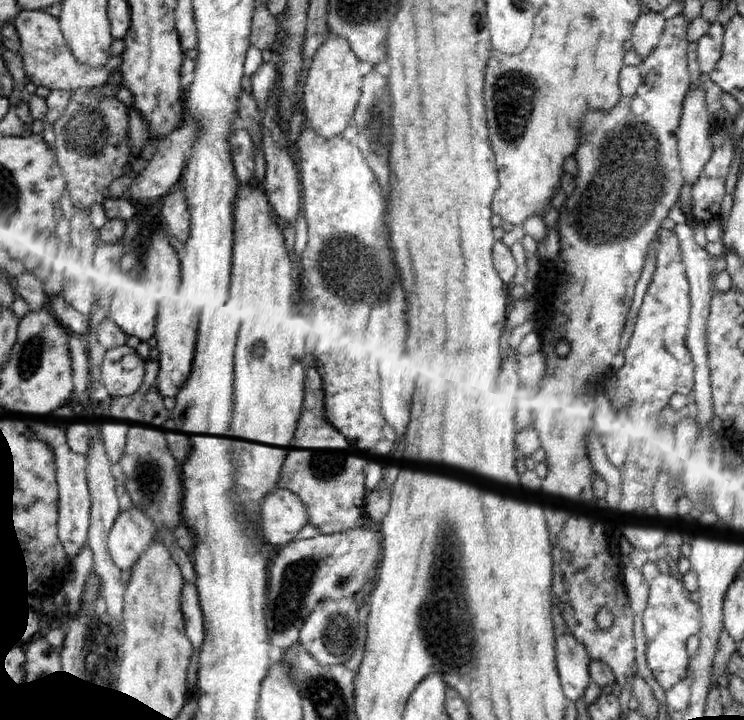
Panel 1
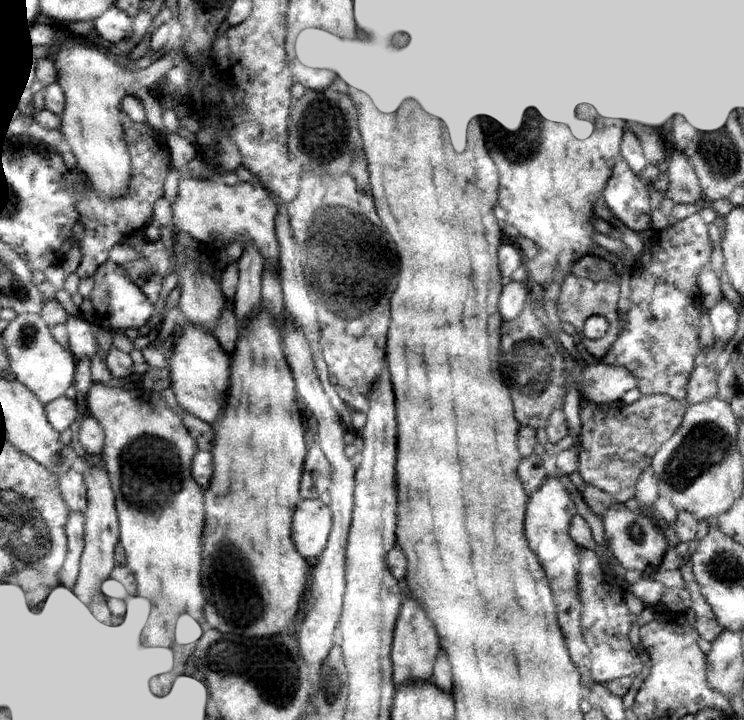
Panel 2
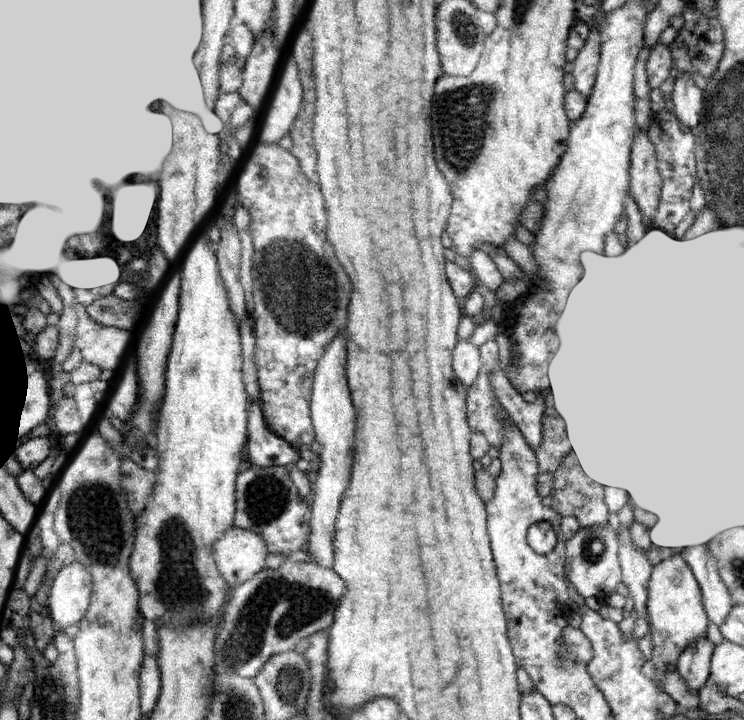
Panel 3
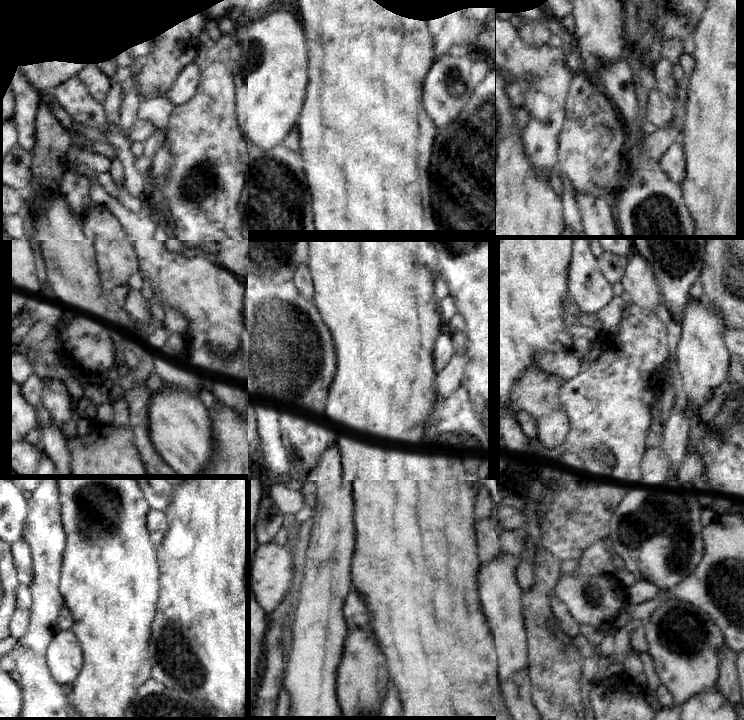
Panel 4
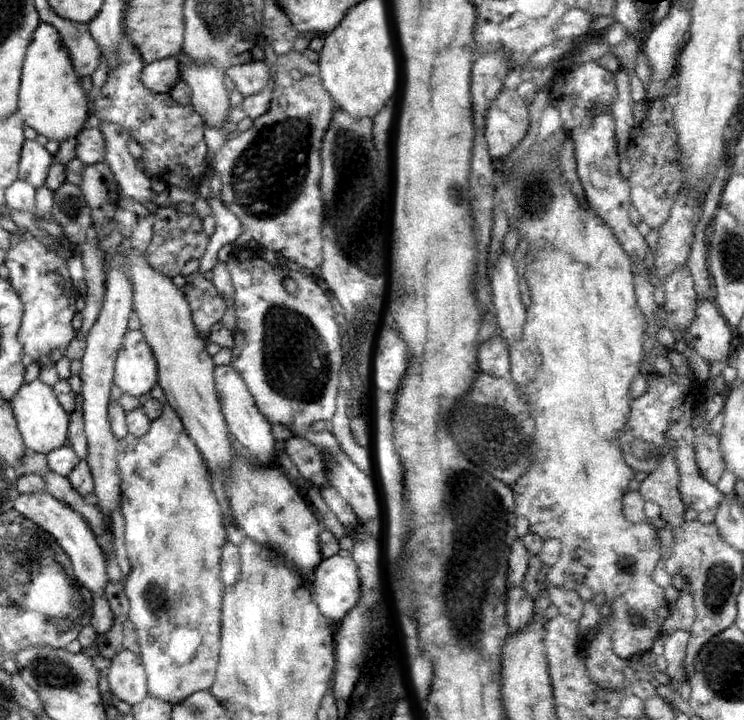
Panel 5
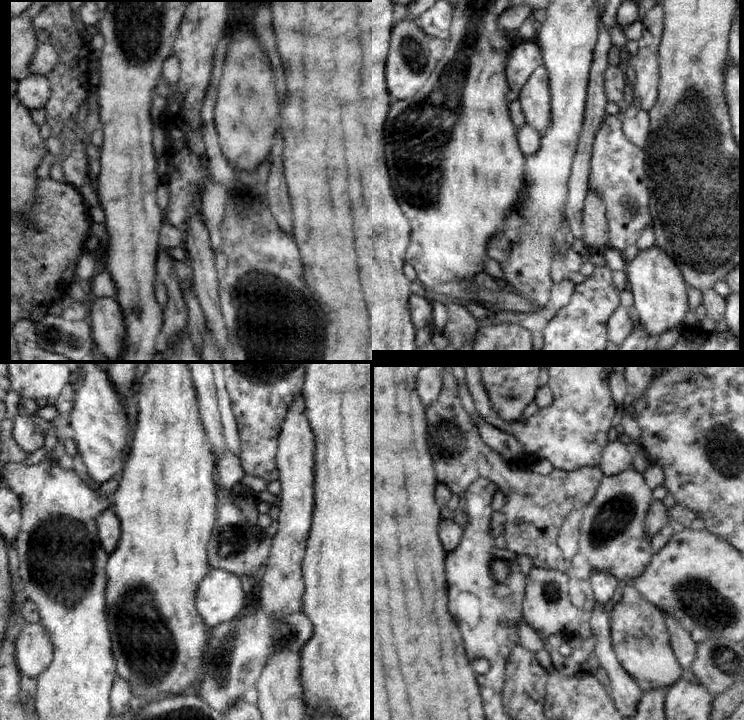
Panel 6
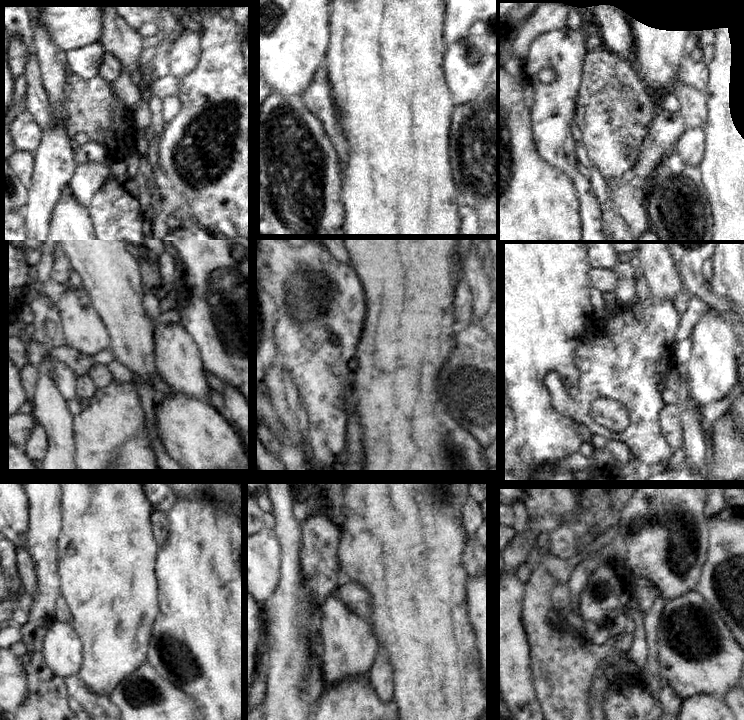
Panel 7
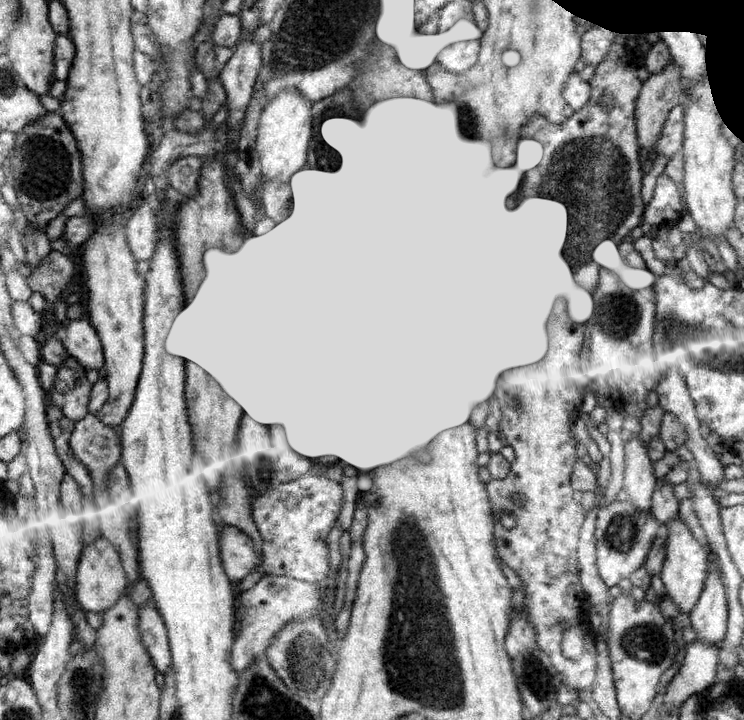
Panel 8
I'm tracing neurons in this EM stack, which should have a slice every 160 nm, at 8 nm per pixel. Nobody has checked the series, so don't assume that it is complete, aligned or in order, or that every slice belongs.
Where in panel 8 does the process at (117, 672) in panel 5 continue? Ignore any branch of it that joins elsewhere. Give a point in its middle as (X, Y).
(100, 583)

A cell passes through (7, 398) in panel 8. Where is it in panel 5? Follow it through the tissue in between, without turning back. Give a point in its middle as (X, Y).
(43, 419)

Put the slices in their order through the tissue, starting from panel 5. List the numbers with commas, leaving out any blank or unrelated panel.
5, 7, 4, 2, 6, 3, 1, 8

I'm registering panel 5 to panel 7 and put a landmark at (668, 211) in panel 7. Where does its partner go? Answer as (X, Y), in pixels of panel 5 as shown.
(717, 248)

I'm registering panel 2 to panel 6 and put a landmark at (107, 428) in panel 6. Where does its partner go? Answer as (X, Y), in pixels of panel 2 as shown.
(197, 358)

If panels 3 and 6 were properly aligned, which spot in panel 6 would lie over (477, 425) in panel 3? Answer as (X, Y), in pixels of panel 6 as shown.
(443, 461)

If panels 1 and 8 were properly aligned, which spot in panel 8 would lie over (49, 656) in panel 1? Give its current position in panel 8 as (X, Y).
(19, 706)

